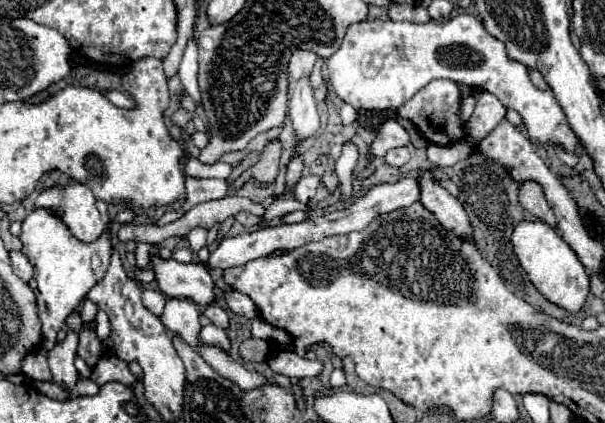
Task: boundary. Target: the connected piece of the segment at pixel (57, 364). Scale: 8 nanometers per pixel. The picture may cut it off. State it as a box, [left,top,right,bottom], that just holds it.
[47,327,79,391]

